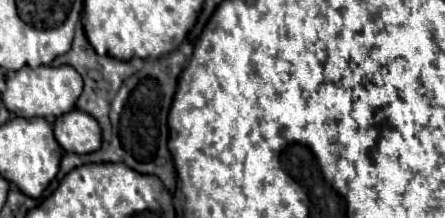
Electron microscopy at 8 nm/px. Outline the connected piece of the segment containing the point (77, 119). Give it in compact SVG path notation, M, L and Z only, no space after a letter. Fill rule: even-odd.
M72 110L56 118L54 136L66 152L74 154L96 152L102 144L102 132L98 122L82 110Z

